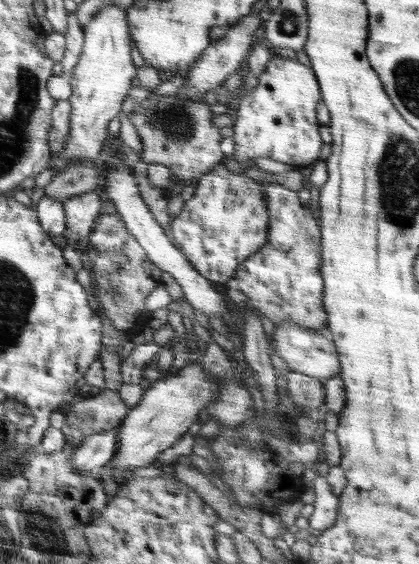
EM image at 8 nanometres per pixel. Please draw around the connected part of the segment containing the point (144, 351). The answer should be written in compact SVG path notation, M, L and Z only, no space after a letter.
M156 343L137 345L124 356L121 361L121 373L124 383L140 384L144 378L143 372L163 347Z

